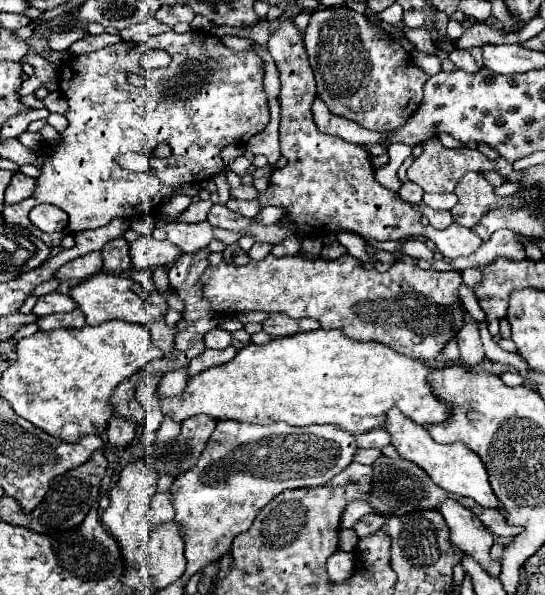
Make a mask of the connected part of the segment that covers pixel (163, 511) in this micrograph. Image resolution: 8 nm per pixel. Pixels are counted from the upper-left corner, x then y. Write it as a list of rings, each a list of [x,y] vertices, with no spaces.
[[[155,491],[151,497],[151,509],[149,509],[149,521],[151,525],[161,525],[165,521],[171,521],[175,517],[175,509],[171,503],[171,491]]]

